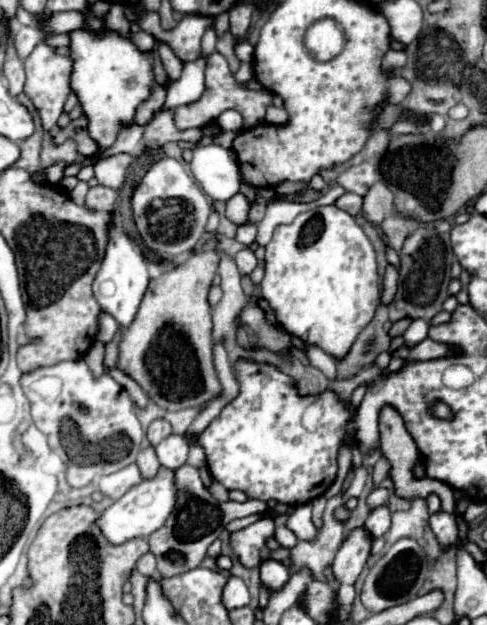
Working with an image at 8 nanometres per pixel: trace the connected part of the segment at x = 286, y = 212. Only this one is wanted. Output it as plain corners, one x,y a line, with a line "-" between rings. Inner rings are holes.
270,202
266,216
258,224
258,246
266,246
272,238
272,232
280,224
290,224
300,212
306,212
308,208
314,208
314,204
296,204
296,202

